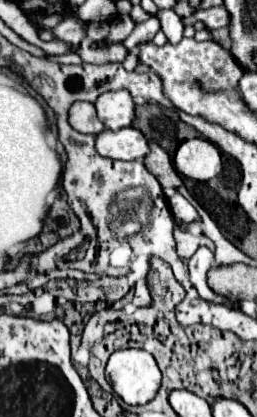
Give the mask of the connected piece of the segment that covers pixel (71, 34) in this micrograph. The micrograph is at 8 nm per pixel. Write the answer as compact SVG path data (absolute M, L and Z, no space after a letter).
M79 17L68 18L52 29L53 36L64 42L80 44L86 37L87 24Z

